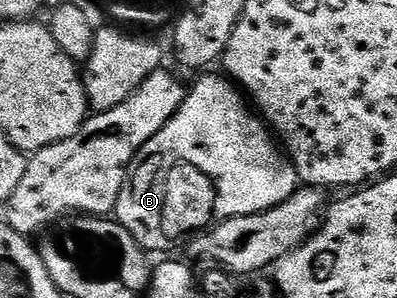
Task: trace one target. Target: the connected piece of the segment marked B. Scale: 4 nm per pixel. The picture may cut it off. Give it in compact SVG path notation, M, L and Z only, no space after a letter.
M209 74L189 87L178 114L140 148L126 175L116 220L138 241L143 251L162 250L185 234L205 231L215 220L264 212L288 200L299 189L296 168L276 145L265 121L257 113L246 111L248 102L243 91L229 77L217 78Z

